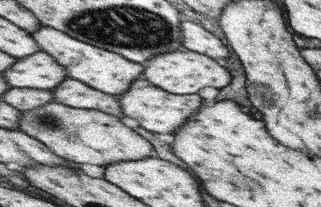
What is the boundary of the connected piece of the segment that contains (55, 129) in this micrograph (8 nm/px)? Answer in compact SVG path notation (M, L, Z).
M54 100L30 111L20 111L18 129L38 139L61 159L79 164L107 166L121 161L145 160L151 158L153 152L153 145L139 135L139 130L123 125L115 115L102 110L78 109Z

